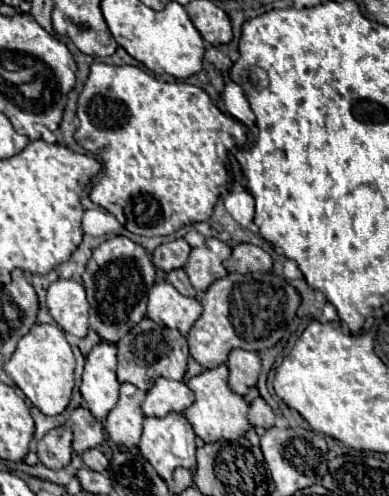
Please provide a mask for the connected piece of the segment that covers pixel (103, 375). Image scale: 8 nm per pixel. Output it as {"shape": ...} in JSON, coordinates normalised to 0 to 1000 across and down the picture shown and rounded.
{"shape":[[[254,690],[234,702],[219,722],[208,798],[219,806],[219,823],[265,851],[285,823],[306,806],[306,770],[296,758],[301,746],[301,702],[296,694]]]}

